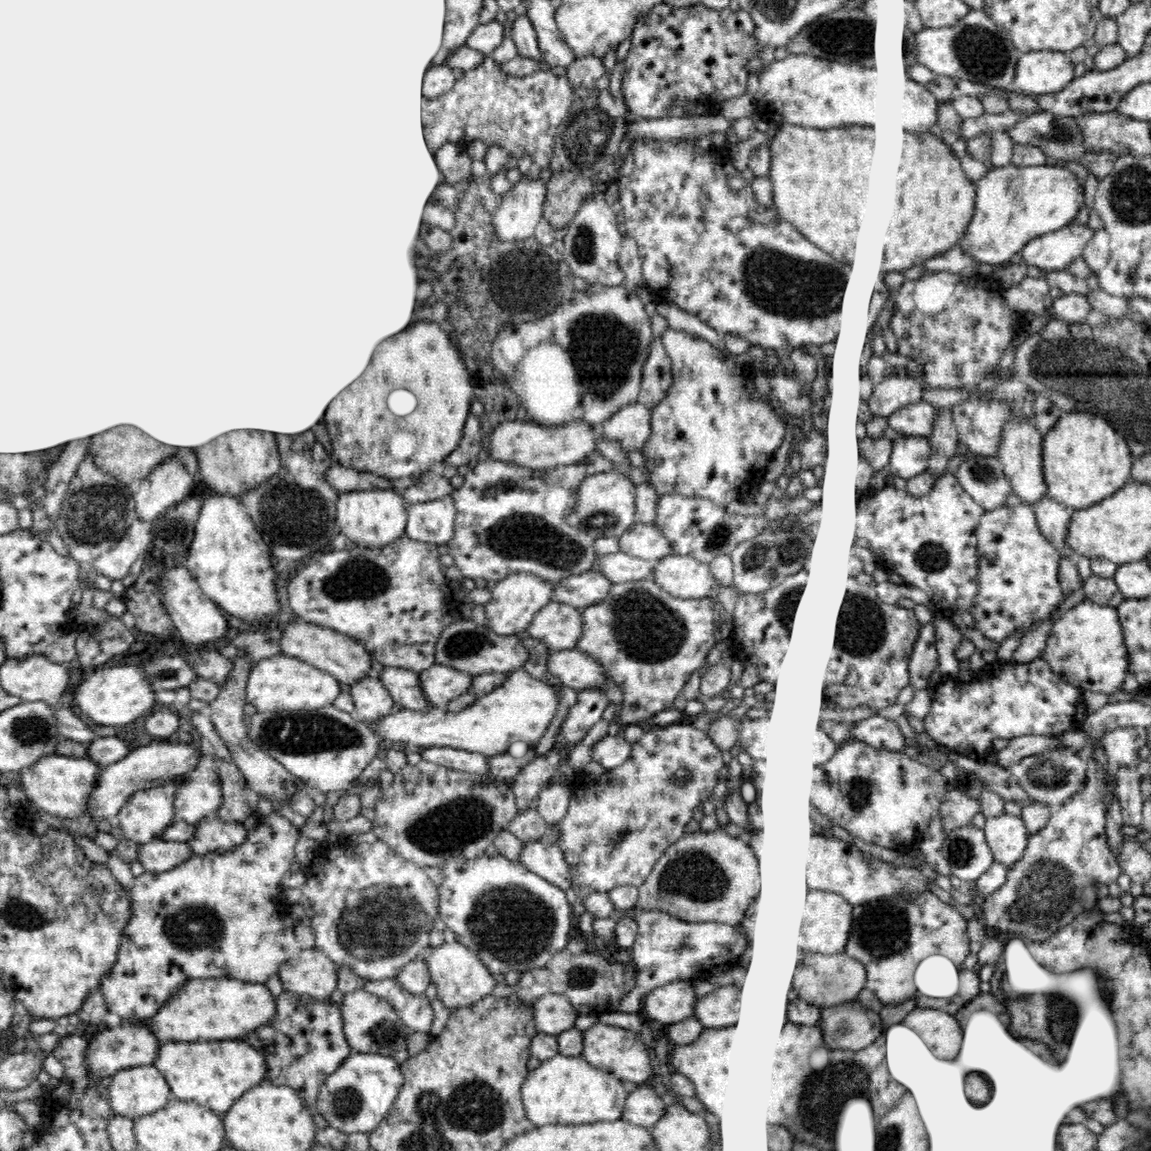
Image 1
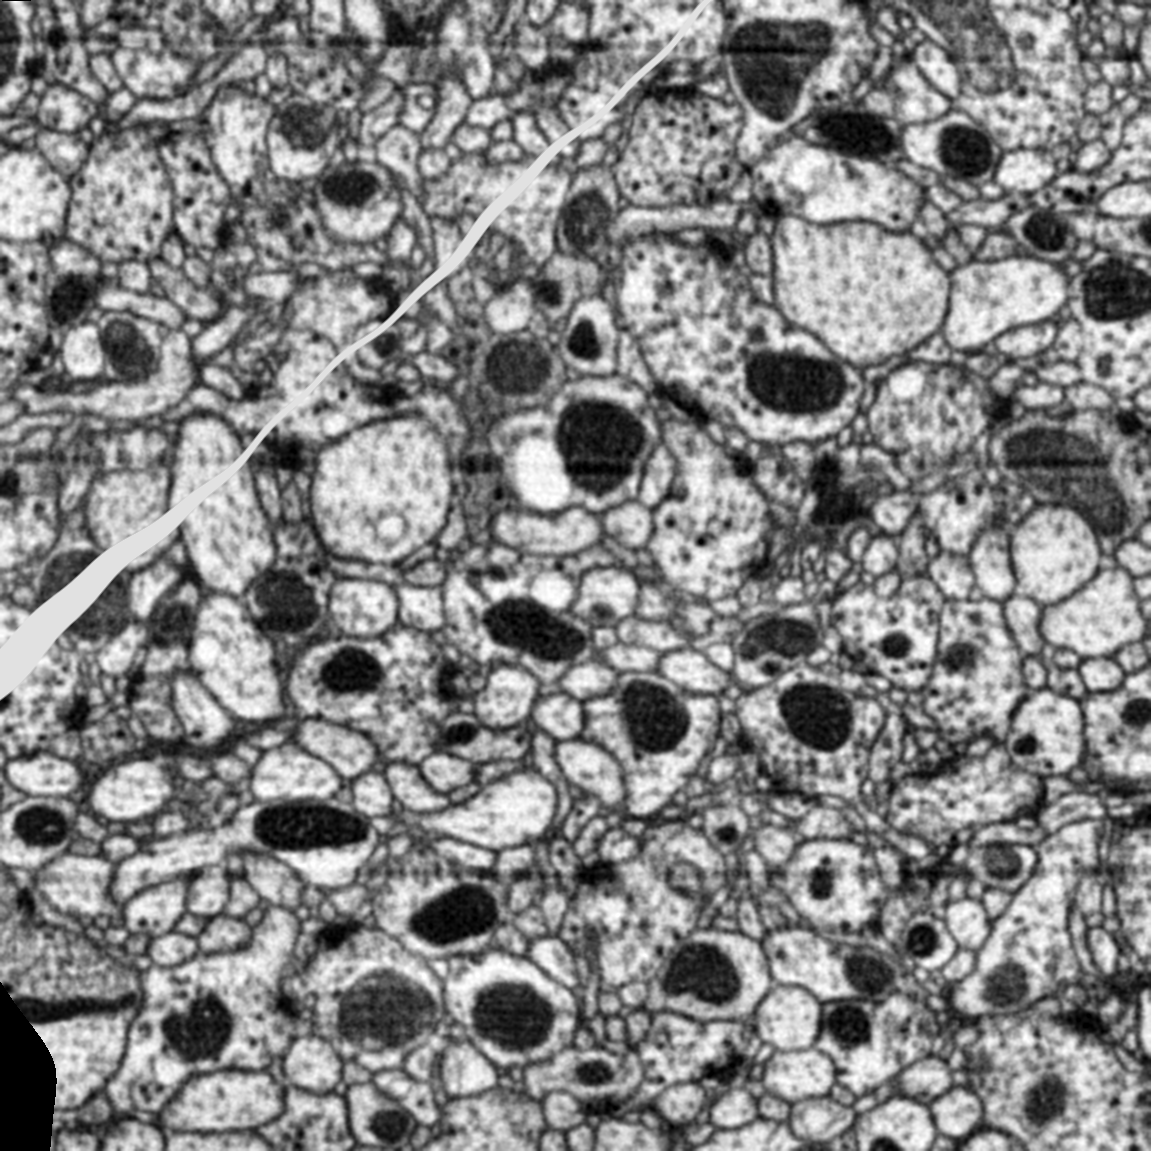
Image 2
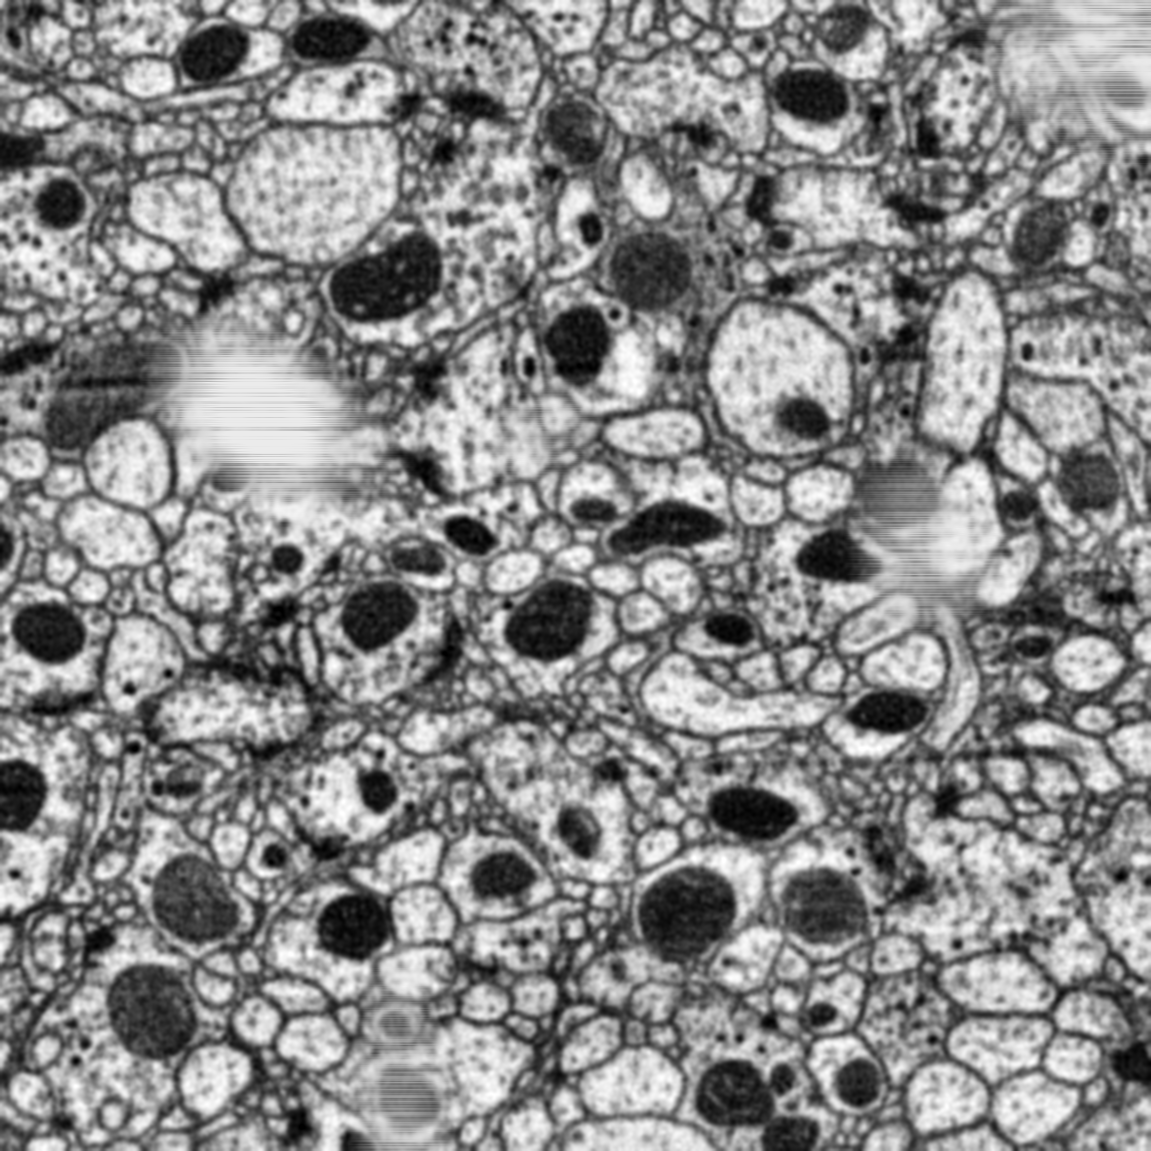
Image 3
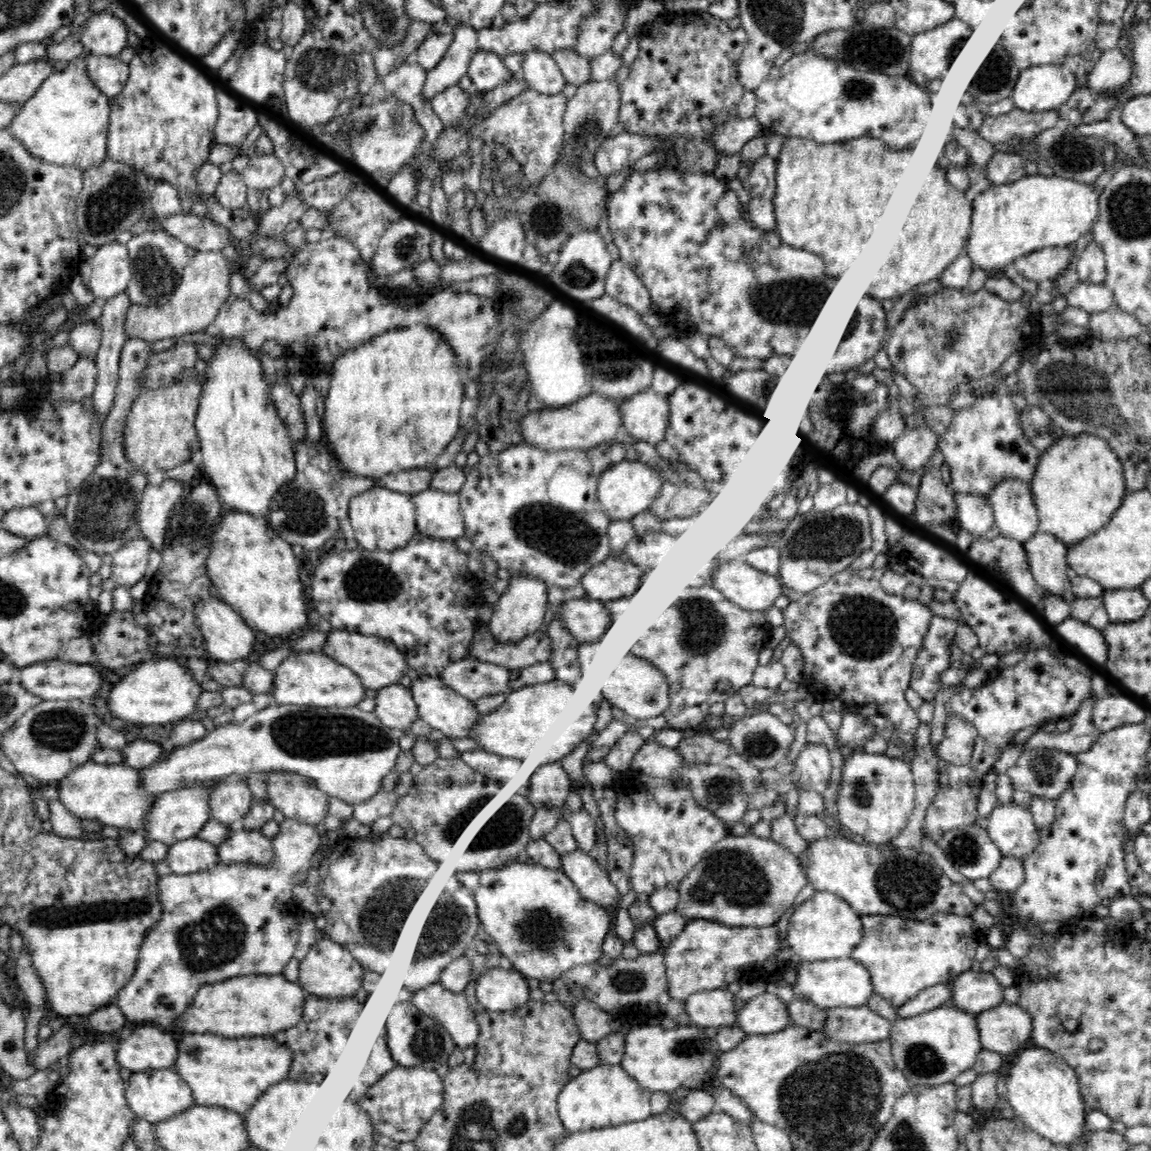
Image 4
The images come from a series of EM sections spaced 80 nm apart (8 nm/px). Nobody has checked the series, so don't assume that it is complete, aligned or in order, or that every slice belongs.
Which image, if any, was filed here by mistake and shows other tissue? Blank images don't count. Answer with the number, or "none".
none

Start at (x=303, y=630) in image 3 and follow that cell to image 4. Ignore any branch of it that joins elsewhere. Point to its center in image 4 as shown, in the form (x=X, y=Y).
(x=934, y=655)

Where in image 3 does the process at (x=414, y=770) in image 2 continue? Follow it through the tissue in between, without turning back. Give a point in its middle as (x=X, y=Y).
(x=793, y=663)

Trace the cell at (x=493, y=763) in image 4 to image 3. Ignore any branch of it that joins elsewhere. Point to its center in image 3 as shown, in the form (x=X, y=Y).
(x=752, y=741)

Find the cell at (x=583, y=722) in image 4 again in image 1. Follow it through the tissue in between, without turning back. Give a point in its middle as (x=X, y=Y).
(x=515, y=715)

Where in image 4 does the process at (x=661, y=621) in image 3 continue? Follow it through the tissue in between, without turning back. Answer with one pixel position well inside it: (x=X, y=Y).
(x=588, y=620)

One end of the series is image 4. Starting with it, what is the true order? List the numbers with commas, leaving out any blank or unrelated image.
4, 2, 1, 3

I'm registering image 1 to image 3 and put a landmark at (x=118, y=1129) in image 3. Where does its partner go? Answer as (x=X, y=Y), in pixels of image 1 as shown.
(x=1115, y=1118)

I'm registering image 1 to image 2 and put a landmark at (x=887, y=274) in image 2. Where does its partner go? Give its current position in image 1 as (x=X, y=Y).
(x=914, y=184)

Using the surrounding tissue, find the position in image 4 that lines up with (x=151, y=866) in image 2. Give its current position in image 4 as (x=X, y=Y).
(x=165, y=771)

